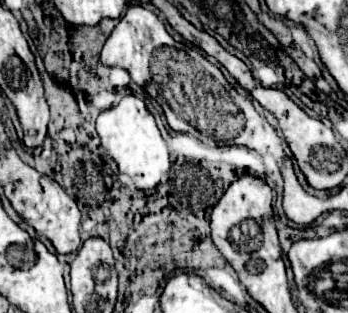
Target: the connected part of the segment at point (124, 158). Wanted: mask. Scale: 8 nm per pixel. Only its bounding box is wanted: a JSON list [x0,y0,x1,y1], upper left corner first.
[97,95,169,189]

